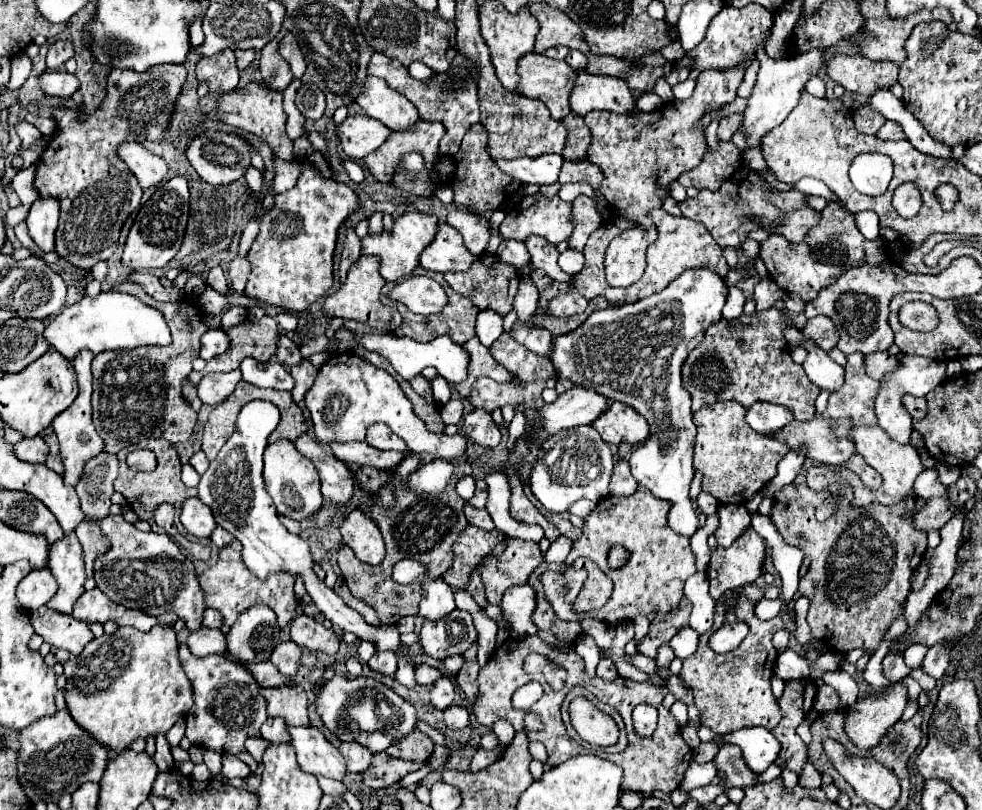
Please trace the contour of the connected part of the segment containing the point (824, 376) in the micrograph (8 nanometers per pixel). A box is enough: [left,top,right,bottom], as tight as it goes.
[784,327,844,393]

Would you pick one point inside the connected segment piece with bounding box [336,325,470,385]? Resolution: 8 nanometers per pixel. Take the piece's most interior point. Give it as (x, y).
(451, 360)

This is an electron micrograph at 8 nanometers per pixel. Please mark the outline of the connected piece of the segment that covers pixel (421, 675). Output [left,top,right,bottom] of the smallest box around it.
[416,665,442,685]

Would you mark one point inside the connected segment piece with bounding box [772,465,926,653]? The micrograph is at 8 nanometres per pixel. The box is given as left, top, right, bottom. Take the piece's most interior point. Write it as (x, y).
(861, 559)

